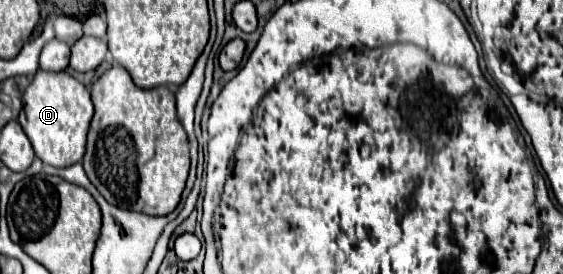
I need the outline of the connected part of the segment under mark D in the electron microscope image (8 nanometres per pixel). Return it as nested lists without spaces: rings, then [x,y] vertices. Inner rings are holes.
[[[38,71],[22,95],[24,109],[18,117],[24,133],[32,141],[36,157],[52,167],[70,167],[82,161],[86,151],[86,135],[94,115],[90,91],[72,75],[60,71]]]

